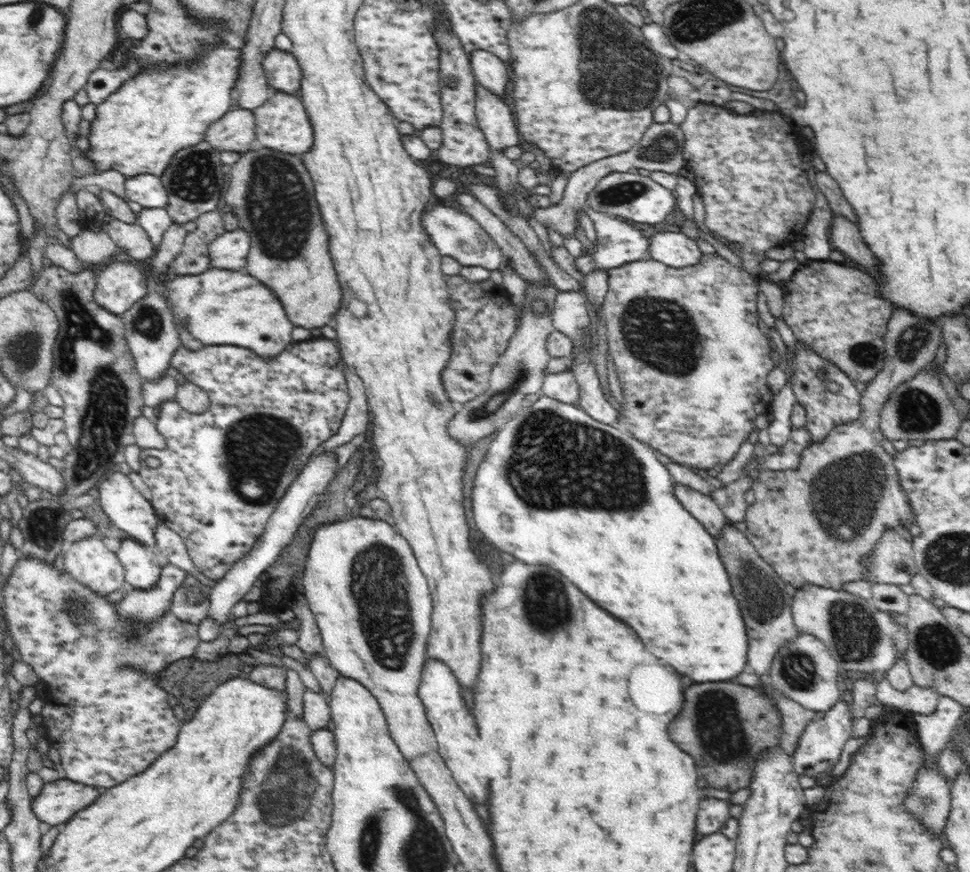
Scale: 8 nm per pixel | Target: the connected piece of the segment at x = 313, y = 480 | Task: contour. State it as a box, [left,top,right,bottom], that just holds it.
[205,452,338,624]

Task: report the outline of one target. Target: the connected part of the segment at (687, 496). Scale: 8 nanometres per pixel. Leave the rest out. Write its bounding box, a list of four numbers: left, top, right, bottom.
[673,483,728,538]

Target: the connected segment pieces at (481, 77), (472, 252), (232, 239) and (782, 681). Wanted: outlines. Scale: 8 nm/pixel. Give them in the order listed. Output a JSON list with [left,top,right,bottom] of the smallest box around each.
[[469,49,508,99],[420,204,506,270],[208,228,250,271],[767,633,840,713]]

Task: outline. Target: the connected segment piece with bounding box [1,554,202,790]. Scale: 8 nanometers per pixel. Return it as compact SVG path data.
M25 554L19 555L12 572L8 574L8 577L3 582L1 591L4 597L3 617L8 627L8 644L13 647L17 658L27 662L32 667L32 670L36 672L37 678L42 679L44 682L46 705L40 715L44 720L43 728L45 729L46 739L52 748L58 750L61 756L60 768L64 770L61 773L64 774L64 778L86 786L106 790L126 782L128 778L132 778L132 776L136 776L140 772L144 772L144 768L148 768L158 756L162 756L164 752L168 752L168 748L172 748L172 744L176 744L176 738L178 738L178 732L180 732L180 720L174 716L172 708L158 708L158 706L169 706L166 701L169 694L158 686L155 675L173 662L193 656L194 652L196 652L196 647L202 642L200 637L198 637L197 624L184 622L170 613L167 613L164 617L156 618L150 624L141 624L141 622L135 624L133 620L120 618L117 605L108 603L106 595L96 594L87 586L74 580L66 571L60 572L60 570L57 570L56 567L53 567L53 564L48 564L45 560L40 560L39 558L25 556Z

